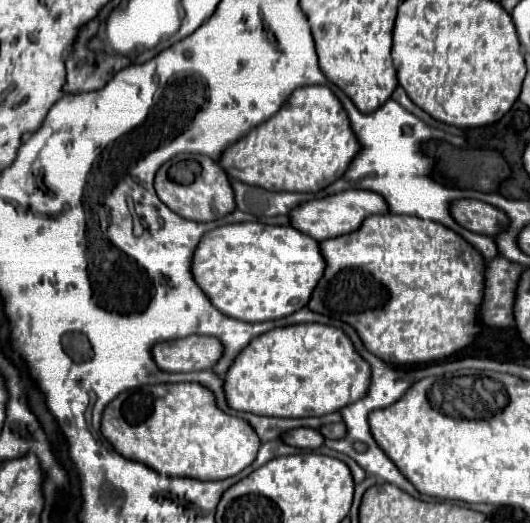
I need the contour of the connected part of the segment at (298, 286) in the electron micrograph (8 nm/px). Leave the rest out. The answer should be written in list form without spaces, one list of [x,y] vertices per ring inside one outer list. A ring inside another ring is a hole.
[[[240,222],[206,232],[194,250],[190,270],[200,290],[222,314],[244,322],[266,322],[308,304],[308,296],[324,272],[324,260],[320,260],[318,242],[292,226]]]

